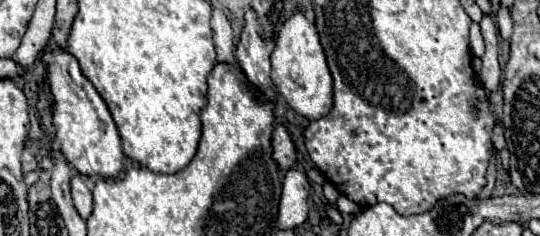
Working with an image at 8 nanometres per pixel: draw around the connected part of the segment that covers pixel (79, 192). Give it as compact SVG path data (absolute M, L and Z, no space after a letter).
M80 175L72 177L70 187L72 187L72 199L74 199L74 207L76 207L78 215L82 219L88 219L90 213L92 213L92 193L90 193L90 189L86 187L86 183Z

